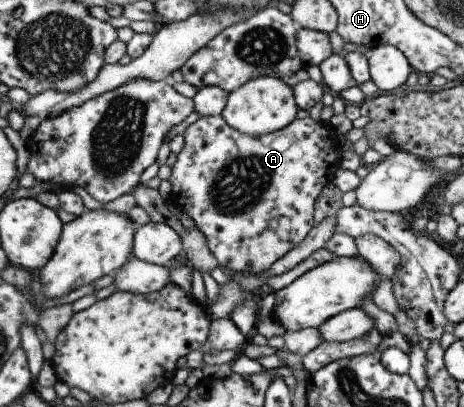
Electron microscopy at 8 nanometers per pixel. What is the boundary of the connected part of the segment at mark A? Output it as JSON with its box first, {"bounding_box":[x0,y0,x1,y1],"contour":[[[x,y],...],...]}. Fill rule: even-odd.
{"bounding_box":[167,115,342,276],"contour":[[[214,115],[200,117],[184,130],[183,146],[177,152],[176,160],[171,166],[171,173],[167,180],[171,186],[172,199],[180,206],[184,214],[192,220],[194,227],[204,235],[208,250],[218,261],[218,266],[224,271],[232,275],[241,276],[249,274],[256,276],[266,275],[274,263],[278,262],[279,258],[282,258],[286,253],[293,251],[315,225],[313,221],[314,201],[322,188],[332,182],[333,174],[339,166],[340,154],[342,152],[339,135],[326,125],[328,124],[321,121],[315,122],[309,117],[303,119],[295,118],[279,131],[261,135],[260,137],[251,137],[229,127],[221,115]]]}

